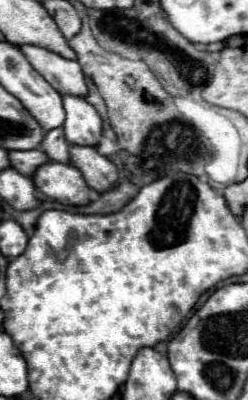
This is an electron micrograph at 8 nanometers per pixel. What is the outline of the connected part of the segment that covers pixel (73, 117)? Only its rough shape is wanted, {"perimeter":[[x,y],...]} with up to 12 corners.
{"perimeter":[[64,96],[64,134],[98,146],[102,120],[92,104]]}

